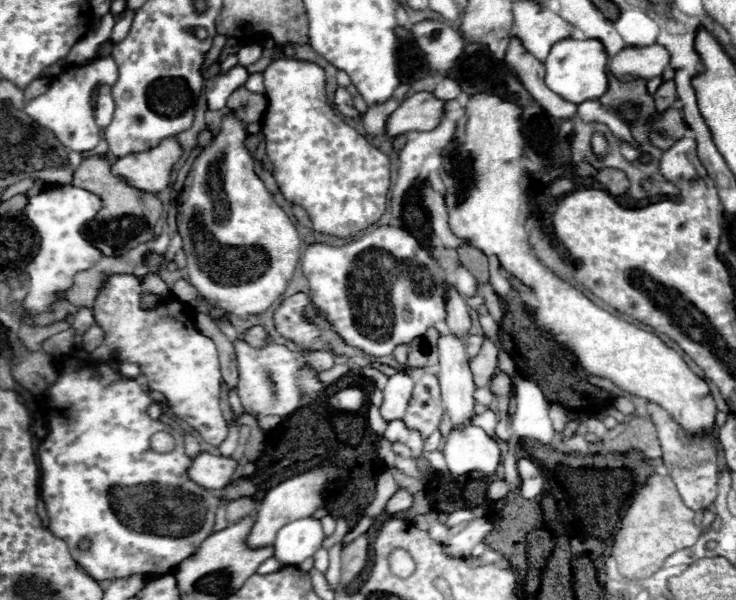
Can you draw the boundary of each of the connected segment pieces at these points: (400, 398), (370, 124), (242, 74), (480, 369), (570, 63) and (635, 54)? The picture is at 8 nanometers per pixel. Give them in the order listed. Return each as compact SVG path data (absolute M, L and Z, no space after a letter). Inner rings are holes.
M398 372L388 378L382 390L382 404L378 408L384 422L400 420L400 416L404 416L404 408L408 406L408 396L412 394L412 388L414 380L404 372Z
M390 98L386 102L380 102L380 104L372 104L366 114L364 114L364 130L372 136L378 136L378 134L384 134L384 124L386 124L386 118L392 114L392 110L396 108L396 100Z
M234 66L232 70L220 72L218 76L206 80L204 90L206 90L206 100L208 100L208 110L220 110L220 108L224 108L228 96L236 88L244 86L246 78L248 78L246 68L244 66Z
M486 336L482 350L478 352L476 358L470 360L470 370L474 374L476 386L488 386L490 384L490 380L494 376L494 362L498 362L498 344L494 344L494 340L490 340Z
M564 38L552 46L544 66L546 66L546 86L568 102L582 104L586 100L600 98L608 90L606 78L608 54L598 40L572 40Z
M652 44L644 48L622 48L616 56L608 60L608 70L612 70L612 74L622 82L638 78L650 80L654 76L660 76L668 62L670 56L666 48L660 44Z

